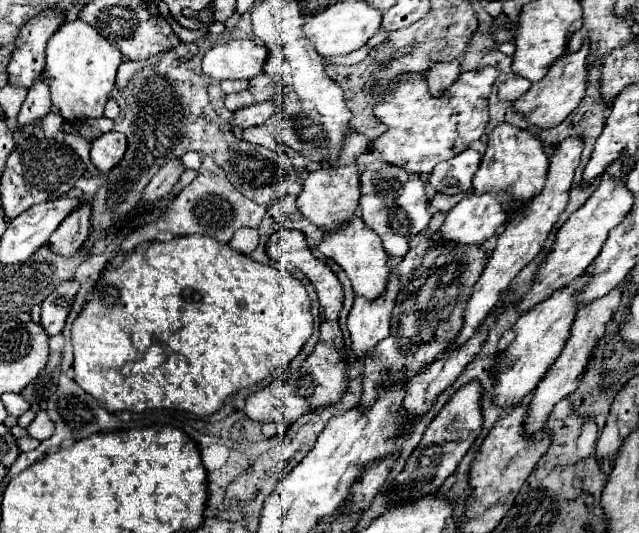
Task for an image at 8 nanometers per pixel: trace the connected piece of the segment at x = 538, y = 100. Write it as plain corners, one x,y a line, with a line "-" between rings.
584,42
584,46
578,52
574,52
574,54
566,52
560,60
556,60
550,66
548,74
540,82
532,84
532,88
520,100
514,102
514,110
518,114
522,114
532,126
538,126
538,128
544,128
544,130
562,124
576,110
576,106
580,104
580,100
586,94
588,48
590,48
588,42

